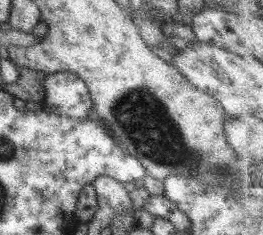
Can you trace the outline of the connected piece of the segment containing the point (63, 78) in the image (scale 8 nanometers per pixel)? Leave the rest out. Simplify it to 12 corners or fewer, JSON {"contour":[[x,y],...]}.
{"contour":[[72,72],[41,80],[43,104],[68,119],[92,115],[83,80]]}

